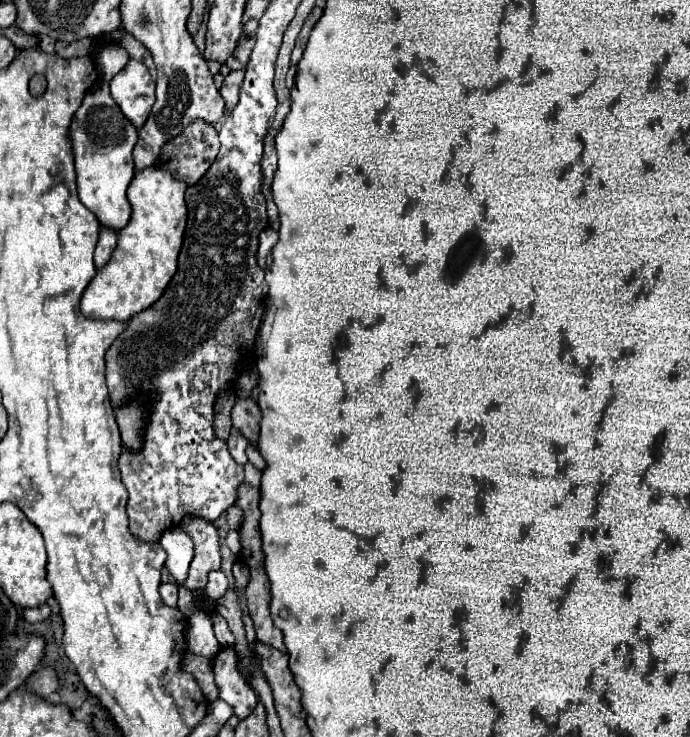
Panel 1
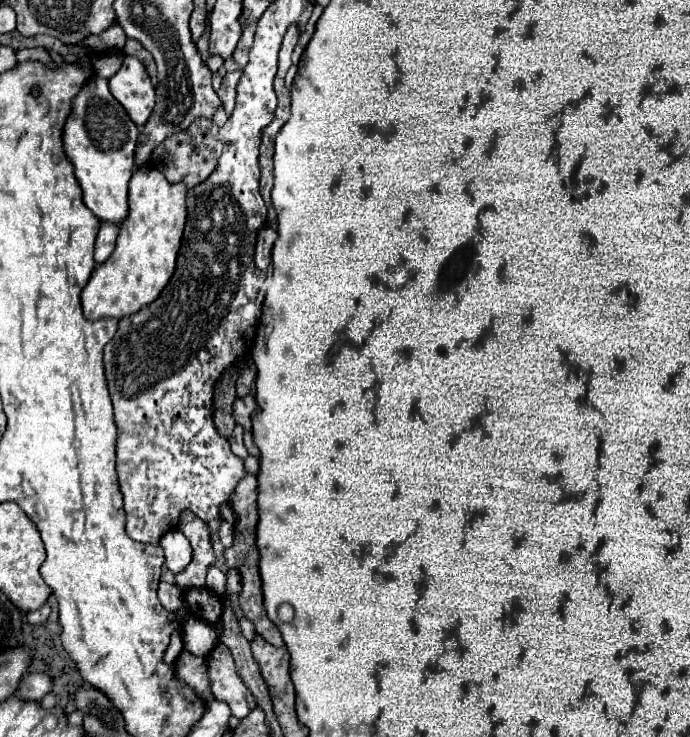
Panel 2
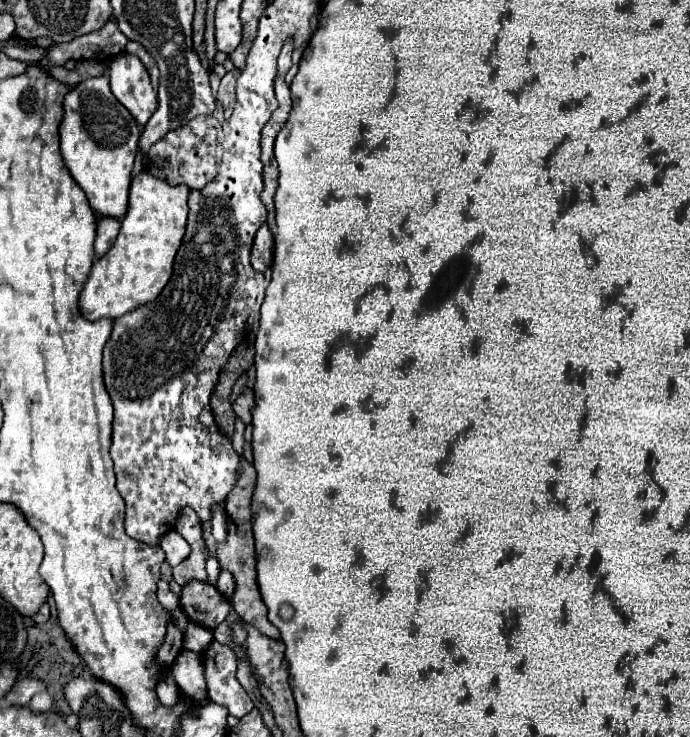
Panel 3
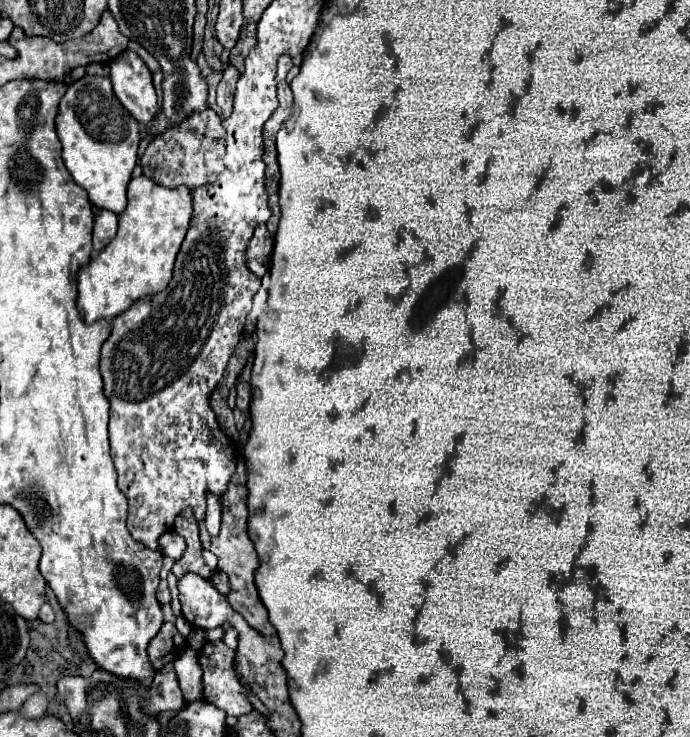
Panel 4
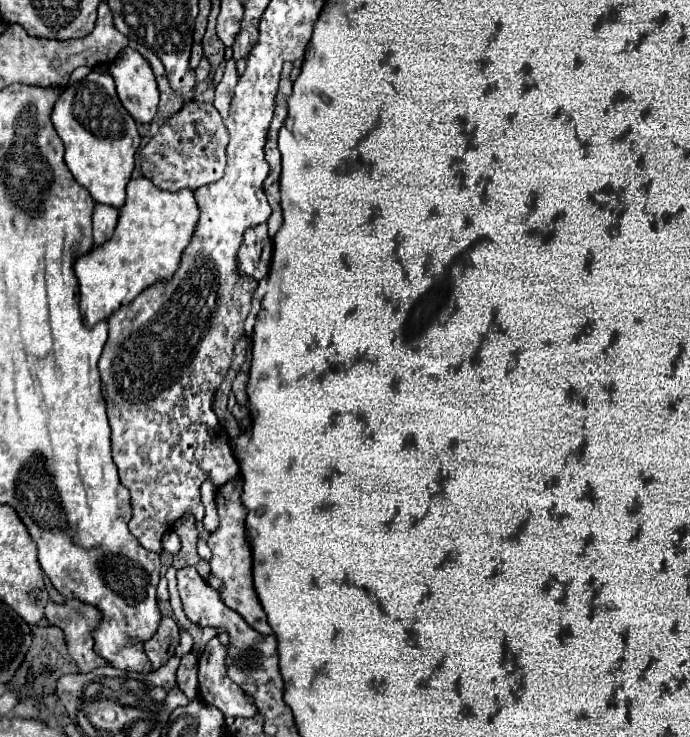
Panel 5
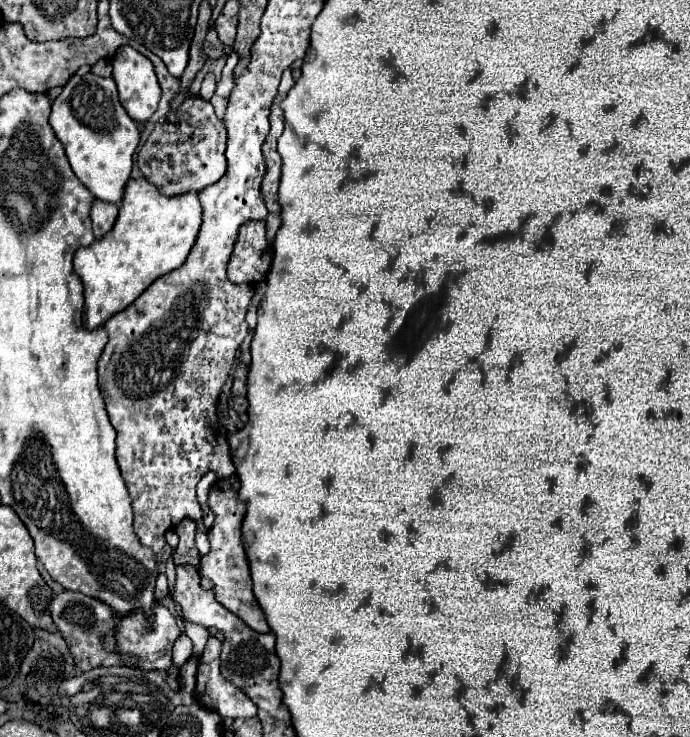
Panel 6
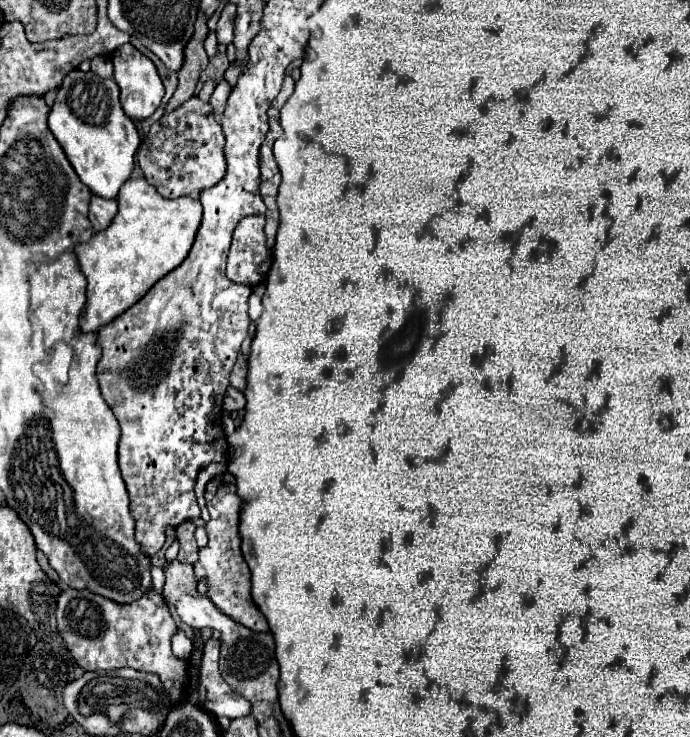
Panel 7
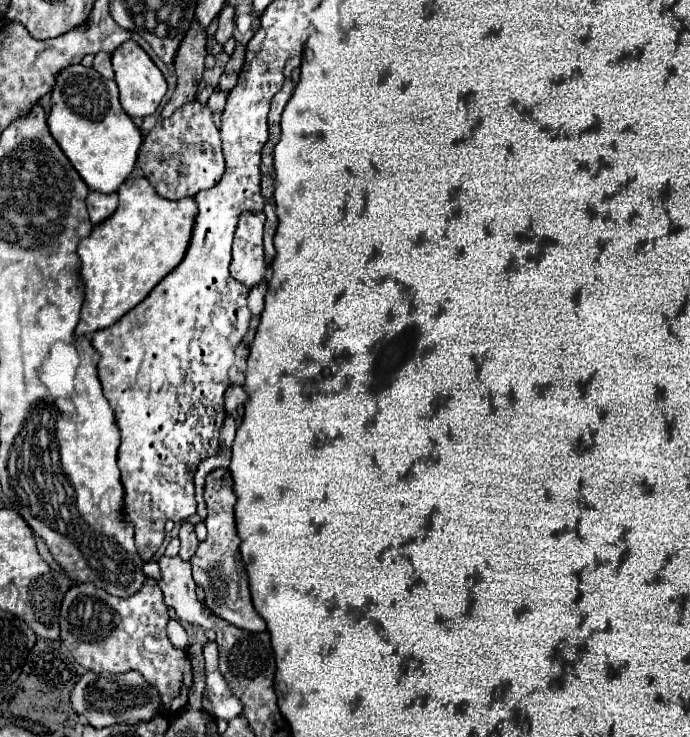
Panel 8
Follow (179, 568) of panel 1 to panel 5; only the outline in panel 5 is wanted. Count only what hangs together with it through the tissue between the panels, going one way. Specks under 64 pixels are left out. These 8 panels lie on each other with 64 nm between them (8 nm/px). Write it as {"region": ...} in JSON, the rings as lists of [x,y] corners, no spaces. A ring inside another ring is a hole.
{"region":[[[168,530],[166,534],[164,534],[164,538],[162,538],[162,546],[164,546],[164,550],[172,550],[172,554],[174,554],[174,550],[178,550],[180,548],[180,538],[176,536],[176,532],[174,530]]]}

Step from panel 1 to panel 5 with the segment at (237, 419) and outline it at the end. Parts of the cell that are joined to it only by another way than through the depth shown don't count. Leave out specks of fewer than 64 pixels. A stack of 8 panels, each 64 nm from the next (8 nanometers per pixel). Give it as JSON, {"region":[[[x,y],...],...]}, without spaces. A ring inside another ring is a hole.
{"region":[[[238,372],[238,376],[236,376],[236,380],[234,380],[234,384],[232,384],[232,392],[236,394],[236,400],[238,400],[238,404],[246,404],[246,382],[248,382],[248,374],[244,374],[244,372]]]}

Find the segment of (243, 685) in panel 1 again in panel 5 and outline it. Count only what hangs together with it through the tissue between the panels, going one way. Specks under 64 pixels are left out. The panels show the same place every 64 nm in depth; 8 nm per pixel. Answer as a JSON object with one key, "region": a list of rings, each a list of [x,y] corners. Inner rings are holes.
{"region":[[[212,638],[198,660],[198,698],[216,706],[224,716],[256,716],[258,710],[252,700],[226,676],[224,656],[226,646],[218,638]]]}

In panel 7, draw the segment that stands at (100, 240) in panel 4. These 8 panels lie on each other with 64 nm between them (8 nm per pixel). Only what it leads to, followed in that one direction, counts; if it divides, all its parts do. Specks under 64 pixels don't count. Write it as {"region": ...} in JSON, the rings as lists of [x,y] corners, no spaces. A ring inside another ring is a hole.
{"region":[[[92,196],[88,214],[90,214],[90,222],[92,222],[94,230],[96,232],[104,230],[112,222],[116,210],[118,210],[116,200],[108,200],[108,198],[102,198],[102,196]]]}

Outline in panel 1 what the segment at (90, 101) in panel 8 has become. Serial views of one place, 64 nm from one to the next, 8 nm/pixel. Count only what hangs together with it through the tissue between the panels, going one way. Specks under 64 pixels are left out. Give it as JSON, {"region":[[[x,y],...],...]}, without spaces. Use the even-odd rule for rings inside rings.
{"region":[[[98,80],[86,94],[70,124],[70,144],[76,164],[76,184],[80,202],[96,214],[102,226],[120,230],[130,220],[130,204],[126,188],[134,176],[132,148],[138,132],[130,120],[120,112],[118,104],[108,92],[108,82]]]}

